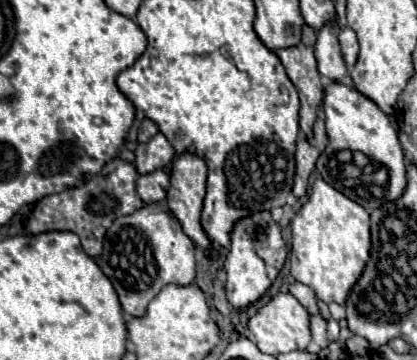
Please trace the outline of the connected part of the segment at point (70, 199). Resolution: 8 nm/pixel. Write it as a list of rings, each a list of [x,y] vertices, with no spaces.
[[[111,159],[95,177],[91,177],[81,187],[65,189],[61,193],[37,201],[33,213],[25,221],[25,233],[37,235],[45,231],[73,231],[79,235],[83,251],[95,257],[103,249],[105,229],[109,229],[113,219],[117,215],[133,213],[133,209],[139,209],[143,205],[143,201],[137,197],[135,191],[135,179],[137,179],[137,169],[131,163],[125,163],[121,159]]]

